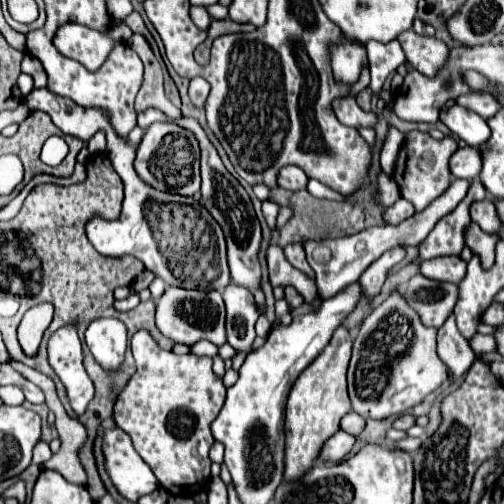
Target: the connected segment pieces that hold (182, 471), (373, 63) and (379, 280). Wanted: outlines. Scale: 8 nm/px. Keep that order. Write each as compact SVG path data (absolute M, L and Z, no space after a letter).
M140 330L132 336L132 354L136 360L136 374L128 380L126 388L118 394L114 420L118 428L122 428L130 438L140 454L140 458L152 468L162 488L166 488L170 494L194 494L198 488L204 488L210 478L210 458L208 450L214 444L214 436L210 432L212 420L218 416L226 388L222 384L222 378L218 378L212 372L212 358L208 356L176 356L174 352L162 350L148 332Z
M370 40L366 44L366 50L368 50L368 60L370 60L370 90L376 96L388 96L382 84L392 72L396 72L400 64L406 62L404 50L398 40L392 40L388 44Z
M398 246L398 248L392 248L388 250L386 254L382 254L376 262L372 262L372 266L360 276L360 284L364 288L364 294L366 296L376 296L388 276L388 272L400 264L402 260L406 258L406 248L404 246Z

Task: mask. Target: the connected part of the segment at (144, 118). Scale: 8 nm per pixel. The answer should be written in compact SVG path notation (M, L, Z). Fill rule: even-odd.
M154 108L138 114L138 126L140 126L140 128L148 128L148 126L154 124L154 122L166 122L166 120L168 120L168 118L166 118L160 110L154 110Z

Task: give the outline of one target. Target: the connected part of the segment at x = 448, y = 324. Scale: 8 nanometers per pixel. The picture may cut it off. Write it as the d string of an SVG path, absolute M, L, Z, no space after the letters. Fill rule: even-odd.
M454 314L438 328L438 356L448 364L456 376L464 376L466 370L476 360L476 354L468 346L468 340L460 334L454 322Z

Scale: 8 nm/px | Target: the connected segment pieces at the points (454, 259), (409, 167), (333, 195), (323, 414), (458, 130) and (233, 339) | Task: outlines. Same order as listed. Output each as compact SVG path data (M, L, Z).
M440 256L420 262L420 274L436 282L454 282L458 284L466 274L466 262L458 256Z
M418 130L404 134L404 144L398 152L396 168L392 176L400 188L400 196L412 202L416 212L422 212L426 206L430 206L430 202L434 202L434 198L440 198L448 190L452 180L448 160L456 150L458 150L458 142L450 136L446 136L444 140L434 140L430 134Z
M308 180L308 186L306 186L306 190L312 194L312 196L316 196L316 198L328 198L328 200L342 200L342 194L338 194L338 192L334 192L334 190L330 190L328 186L324 186L324 184L320 184L318 180Z
M340 326L328 346L322 350L314 362L302 370L298 380L294 382L288 406L286 406L286 480L298 480L304 476L314 460L318 458L318 452L322 444L338 430L338 422L346 412L350 412L350 398L346 392L346 368L350 362L350 350L352 350L352 336L348 328Z
M454 104L452 108L444 106L440 110L440 122L446 124L448 130L460 140L464 140L468 146L482 146L490 138L490 128L486 120L458 104Z
M234 284L226 286L224 302L226 302L226 340L230 346L238 350L238 354L232 360L234 362L232 368L238 370L256 338L254 324L260 312L254 302L254 296L242 286Z

